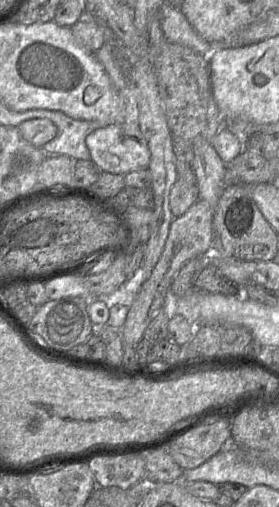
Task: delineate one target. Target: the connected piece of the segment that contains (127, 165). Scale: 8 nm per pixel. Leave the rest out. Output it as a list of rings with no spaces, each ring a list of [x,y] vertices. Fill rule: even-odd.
[[[136,121],[107,125],[91,132],[85,139],[90,152],[90,160],[102,171],[125,175],[132,171],[147,169],[150,163],[150,150]]]

